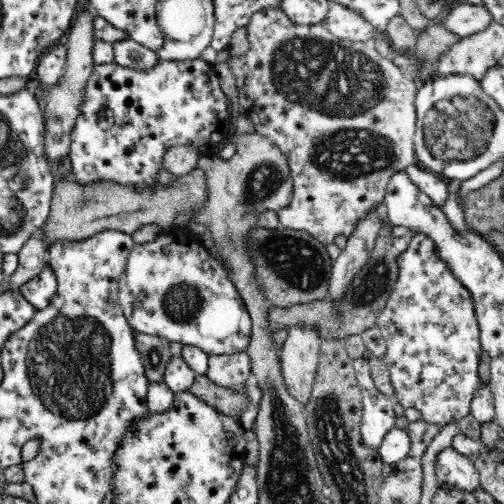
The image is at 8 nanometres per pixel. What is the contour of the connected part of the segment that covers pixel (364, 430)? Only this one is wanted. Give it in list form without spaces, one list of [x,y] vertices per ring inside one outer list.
[[[359,357],[353,360],[358,387],[362,393],[363,412],[360,420],[362,443],[378,450],[387,432],[394,428],[396,412],[392,398],[380,392],[374,385],[369,360]]]

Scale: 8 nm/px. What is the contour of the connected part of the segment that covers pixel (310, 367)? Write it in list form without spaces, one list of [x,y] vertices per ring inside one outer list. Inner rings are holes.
[[[289,328],[280,353],[280,369],[287,391],[300,403],[308,402],[318,374],[319,350],[324,342],[316,330]]]

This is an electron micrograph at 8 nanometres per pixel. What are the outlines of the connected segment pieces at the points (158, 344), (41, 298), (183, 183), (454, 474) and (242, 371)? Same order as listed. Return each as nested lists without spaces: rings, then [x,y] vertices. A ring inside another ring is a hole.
[[[134,331],[135,347],[140,353],[140,358],[145,369],[147,380],[160,384],[164,380],[164,372],[168,362],[173,357],[170,353],[170,341],[149,334]]]
[[[46,266],[35,278],[18,288],[20,295],[24,296],[36,311],[45,310],[57,291],[57,279],[49,266]]]
[[[200,167],[177,177],[169,185],[160,184],[154,192],[148,194],[141,194],[133,188],[113,182],[100,182],[80,188],[71,180],[71,174],[68,174],[54,185],[51,211],[47,221],[43,223],[42,233],[50,248],[60,240],[82,240],[104,231],[117,231],[131,236],[146,224],[158,224],[166,231],[174,227],[176,214],[182,214],[186,210],[198,212],[198,206],[204,205],[205,198],[205,172]]]
[[[454,447],[443,448],[436,457],[435,475],[442,483],[472,492],[481,486],[476,465]]]
[[[246,352],[217,353],[209,356],[205,375],[214,385],[246,394],[246,383],[252,379],[251,364]]]

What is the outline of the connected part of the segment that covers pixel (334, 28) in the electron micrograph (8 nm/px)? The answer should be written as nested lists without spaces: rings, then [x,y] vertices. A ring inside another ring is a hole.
[[[329,3],[329,11],[324,21],[327,30],[339,40],[371,43],[376,36],[376,28],[358,11],[338,3]]]

